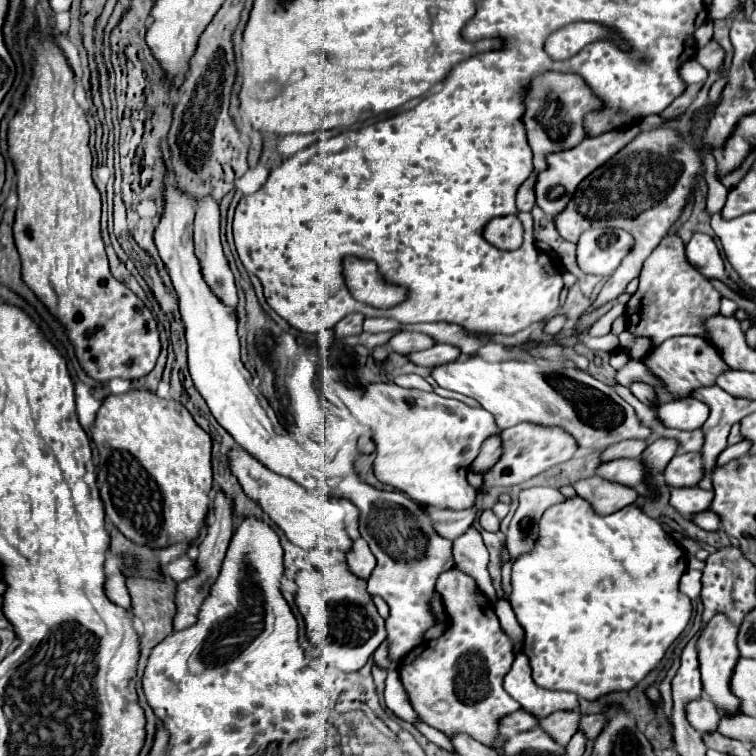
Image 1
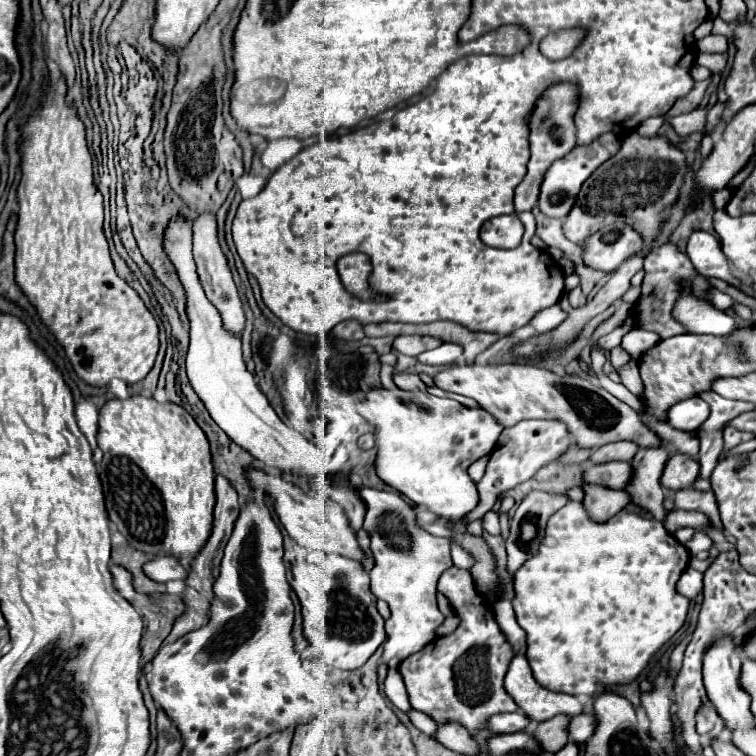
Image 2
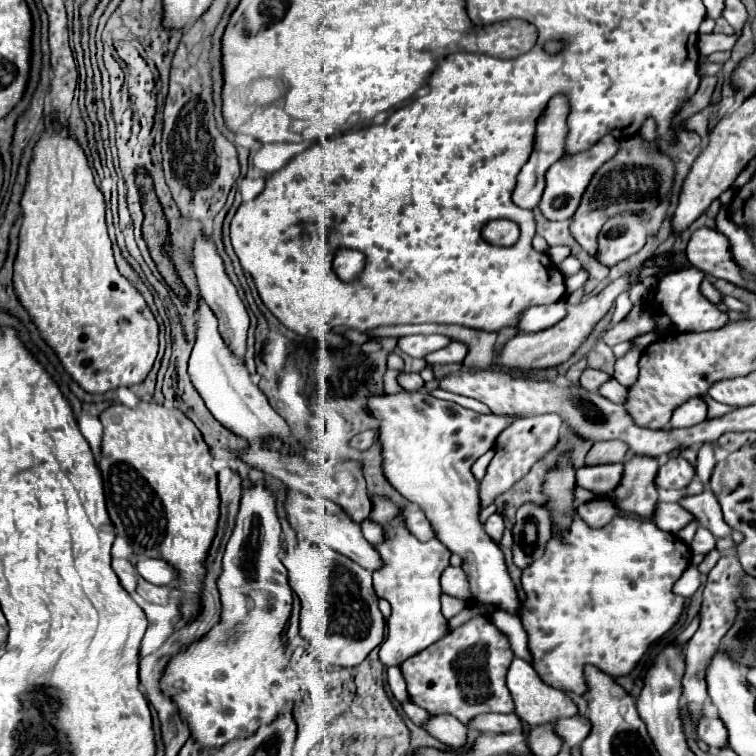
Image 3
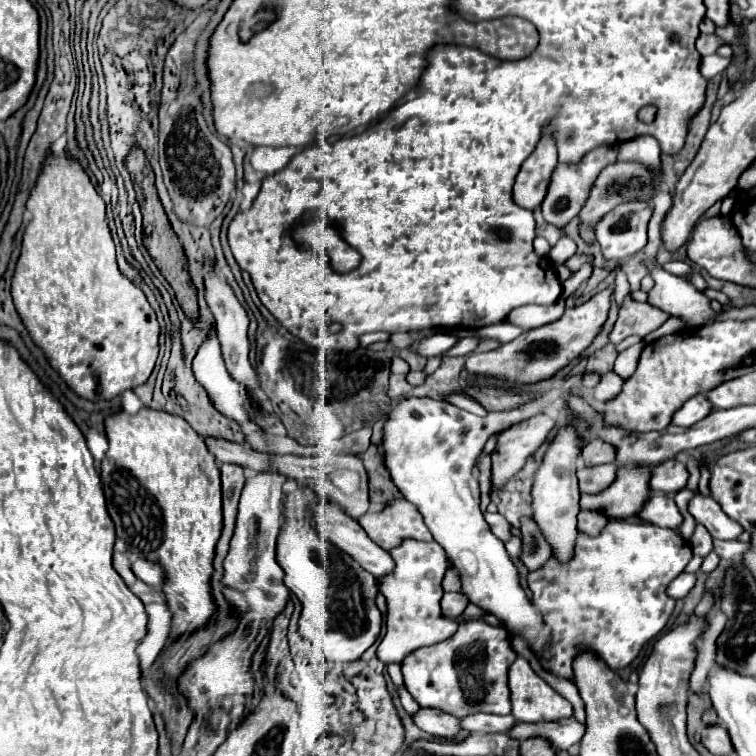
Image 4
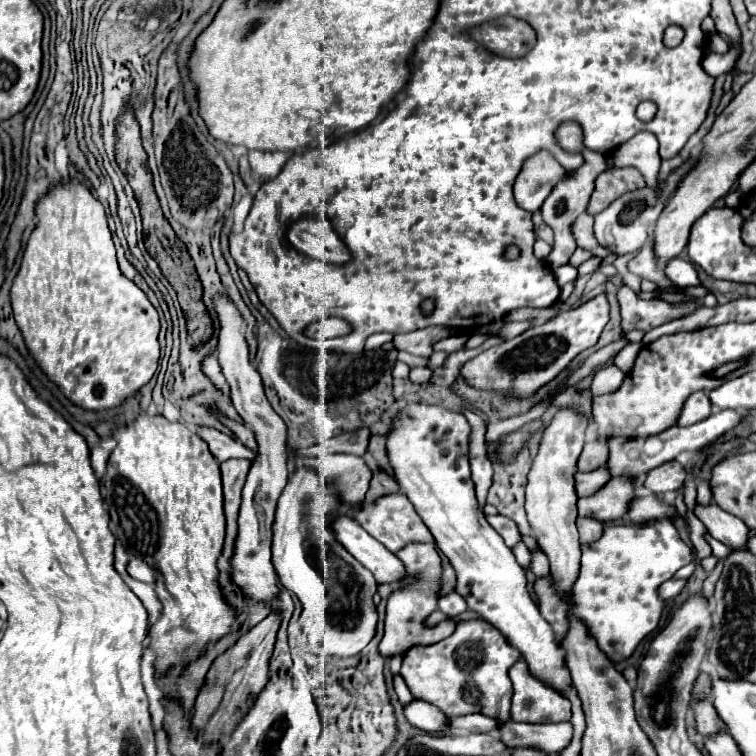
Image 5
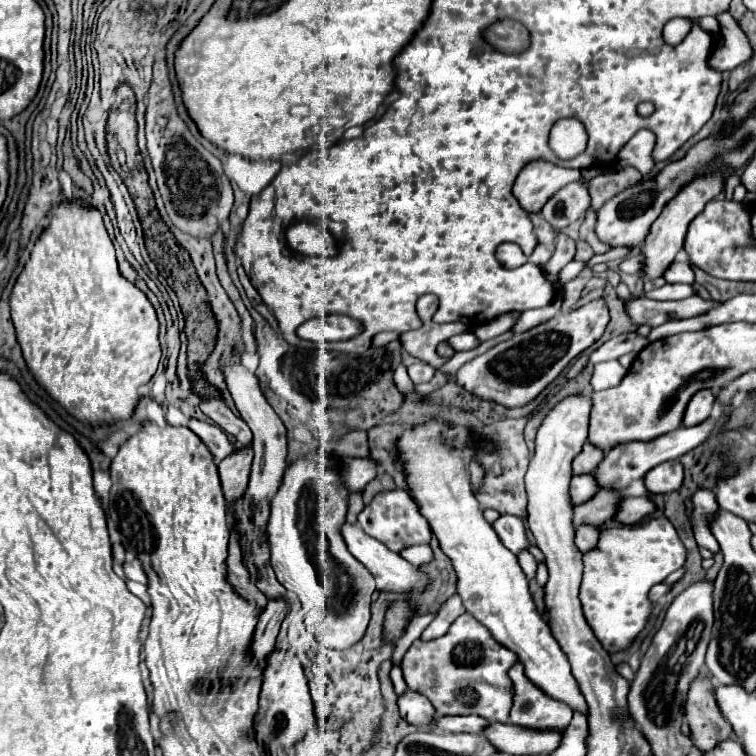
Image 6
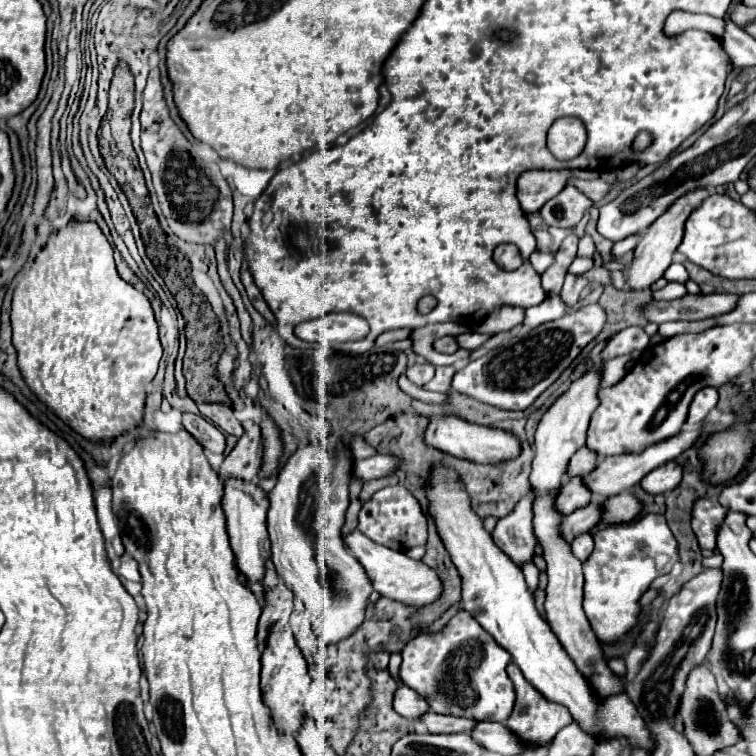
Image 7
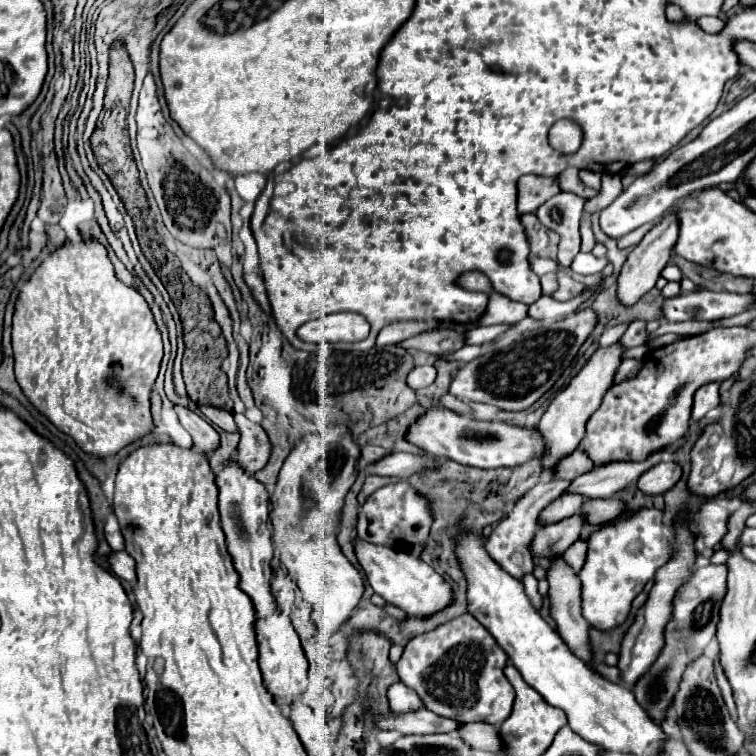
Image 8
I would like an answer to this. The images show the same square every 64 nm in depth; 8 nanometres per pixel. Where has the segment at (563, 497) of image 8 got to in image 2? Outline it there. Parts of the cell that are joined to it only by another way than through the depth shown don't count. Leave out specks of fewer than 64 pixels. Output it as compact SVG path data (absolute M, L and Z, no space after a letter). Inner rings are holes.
M618 460L606 464L592 464L584 472L584 480L592 480L596 484L608 484L608 488L626 488L632 478L632 464Z

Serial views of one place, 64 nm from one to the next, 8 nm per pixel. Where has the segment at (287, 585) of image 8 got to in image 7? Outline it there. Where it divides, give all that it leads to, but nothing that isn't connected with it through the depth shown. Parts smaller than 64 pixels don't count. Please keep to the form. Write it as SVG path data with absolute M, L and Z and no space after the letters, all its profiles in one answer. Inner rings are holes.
M278 584L272 592L266 594L266 604L262 606L262 616L258 622L258 648L260 652L266 648L266 638L270 628L292 610L292 592L286 584Z

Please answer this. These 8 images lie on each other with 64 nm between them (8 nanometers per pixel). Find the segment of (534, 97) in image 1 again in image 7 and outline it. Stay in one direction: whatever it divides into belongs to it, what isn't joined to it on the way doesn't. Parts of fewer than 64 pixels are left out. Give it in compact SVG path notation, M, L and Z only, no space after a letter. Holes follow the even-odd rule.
M526 170L516 184L516 196L526 214L538 212L550 198L554 198L570 178L584 178L586 170Z

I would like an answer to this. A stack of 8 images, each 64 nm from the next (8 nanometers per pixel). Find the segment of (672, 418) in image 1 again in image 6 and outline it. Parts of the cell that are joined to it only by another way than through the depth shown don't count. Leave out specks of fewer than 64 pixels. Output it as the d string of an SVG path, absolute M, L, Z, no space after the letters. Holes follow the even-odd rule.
M700 390L692 396L692 400L686 406L684 412L684 426L692 426L692 424L700 424L710 416L710 410L714 406L714 392L712 390Z

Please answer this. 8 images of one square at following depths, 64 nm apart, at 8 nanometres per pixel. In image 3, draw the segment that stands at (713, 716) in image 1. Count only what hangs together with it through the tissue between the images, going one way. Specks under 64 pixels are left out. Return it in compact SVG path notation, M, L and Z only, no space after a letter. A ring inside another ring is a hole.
M700 716L698 720L698 738L706 742L710 748L722 748L726 744L726 728L720 718L708 718Z

